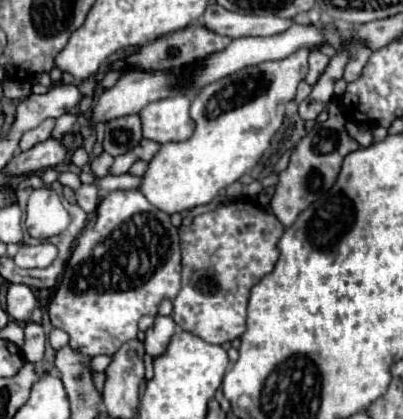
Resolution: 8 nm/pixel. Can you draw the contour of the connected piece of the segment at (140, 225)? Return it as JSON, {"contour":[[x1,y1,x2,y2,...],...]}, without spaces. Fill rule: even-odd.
{"contour":[[118,189,118,191,108,193,108,195,100,201,100,205,98,205,98,209,96,209,96,219,94,219,90,225,86,225,84,231,82,231,82,235,78,237,78,243,76,243,76,247,74,247,74,251,72,251,72,257,70,257,70,261,66,263,62,281,60,281,60,285,58,285,58,289,56,289,56,295,54,295,52,303,50,303,50,321,52,321,54,327,64,329,64,331,70,335,70,347,72,347,72,349,82,351,82,353,86,353,86,355,90,355,90,357,94,357,94,355,114,355,126,341,136,339,136,333,138,333,138,319,140,319,142,315,156,315,156,313,158,313,158,305,160,305,164,299,174,299,174,297,178,295,178,291,180,291,180,243,178,243,178,227,174,227,174,225,170,223,170,215,168,215,168,213,164,213,164,211,156,209,154,205,150,205,150,203,146,201,146,197,144,197,138,189,128,189,128,191]]}

